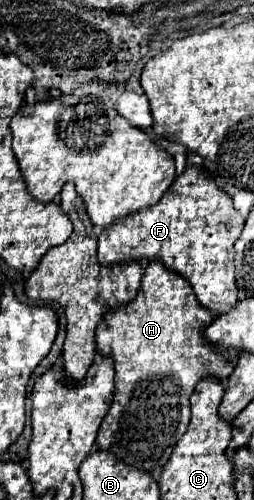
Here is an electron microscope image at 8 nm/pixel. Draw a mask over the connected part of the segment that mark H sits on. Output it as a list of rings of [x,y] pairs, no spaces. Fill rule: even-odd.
[[[150,261],[140,289],[136,297],[120,307],[112,307],[106,311],[96,329],[96,347],[102,355],[110,355],[114,359],[116,369],[116,385],[112,405],[102,421],[98,431],[98,449],[108,449],[118,459],[132,467],[140,467],[144,471],[160,473],[164,463],[168,461],[174,445],[180,441],[190,423],[190,397],[196,389],[196,383],[202,377],[218,377],[228,379],[228,375],[236,367],[238,351],[236,349],[216,349],[210,341],[206,341],[206,327],[214,321],[214,315],[202,307],[192,291],[192,285],[178,275],[176,271],[164,267],[160,261]]]

